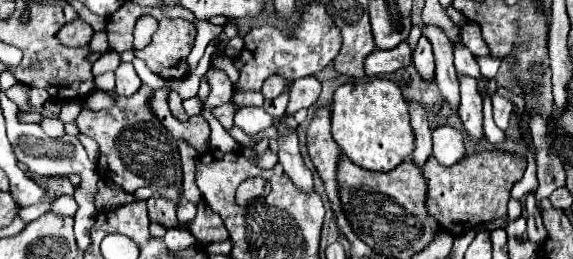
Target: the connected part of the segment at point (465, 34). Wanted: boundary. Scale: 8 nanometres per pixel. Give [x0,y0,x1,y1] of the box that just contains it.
[460,21,490,57]

